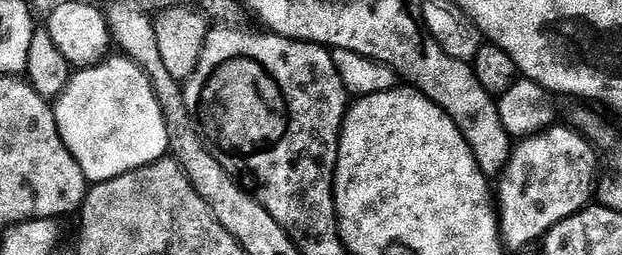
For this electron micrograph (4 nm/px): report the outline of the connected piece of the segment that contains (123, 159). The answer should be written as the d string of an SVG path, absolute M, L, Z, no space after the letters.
M107 57L93 67L75 70L70 77L70 84L53 104L54 116L59 133L72 157L80 165L91 184L103 183L120 177L129 171L146 167L167 154L170 134L166 128L166 118L154 91L154 84L145 71L129 57Z

